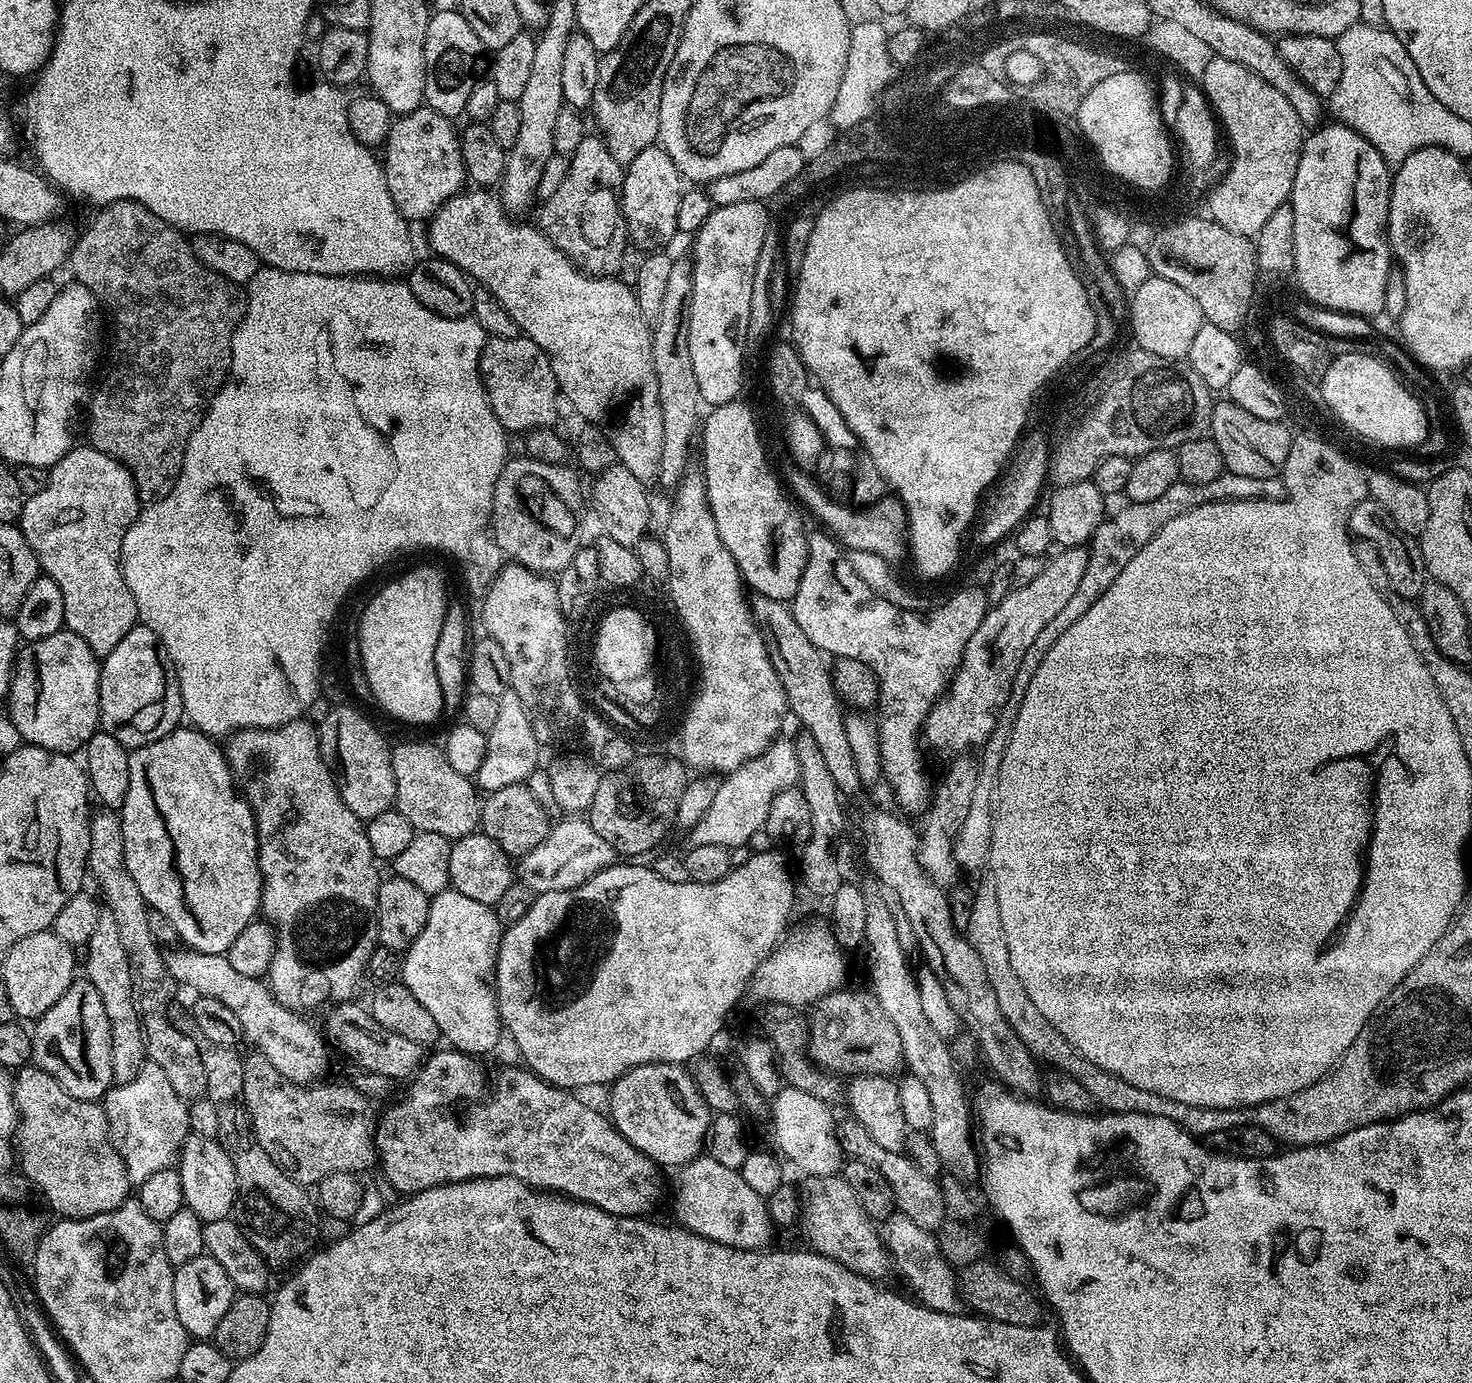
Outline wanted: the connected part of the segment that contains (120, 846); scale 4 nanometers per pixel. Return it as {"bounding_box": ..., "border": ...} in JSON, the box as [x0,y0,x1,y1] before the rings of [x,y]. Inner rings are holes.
{"bounding_box":[88,810,168,980],"border":[[[100,810],[100,813],[91,817],[92,825],[90,826],[90,850],[88,851],[88,872],[96,879],[96,884],[100,887],[104,894],[105,900],[108,902],[110,914],[118,922],[118,935],[122,938],[124,949],[128,955],[130,962],[130,970],[133,977],[152,976],[156,980],[168,980],[168,967],[164,961],[165,953],[160,952],[158,945],[152,941],[152,924],[148,921],[150,917],[149,906],[142,898],[142,890],[138,890],[138,882],[134,882],[134,878],[130,878],[130,870],[126,870],[126,862],[124,861],[124,843],[122,842],[122,826],[120,825],[120,817],[115,811]]]}

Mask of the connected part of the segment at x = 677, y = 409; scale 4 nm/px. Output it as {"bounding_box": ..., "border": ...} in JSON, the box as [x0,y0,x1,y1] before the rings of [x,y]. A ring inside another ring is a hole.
{"bounding_box":[651,259,702,490],"border":[[[673,259],[670,279],[666,282],[666,294],[662,297],[662,310],[651,325],[652,361],[658,382],[658,398],[662,406],[662,459],[658,461],[656,480],[668,490],[675,489],[684,476],[688,460],[688,447],[693,447],[698,432],[698,417],[702,401],[698,390],[698,378],[694,378],[694,366],[690,362],[690,338],[688,337],[688,303],[692,297],[691,259]]]}

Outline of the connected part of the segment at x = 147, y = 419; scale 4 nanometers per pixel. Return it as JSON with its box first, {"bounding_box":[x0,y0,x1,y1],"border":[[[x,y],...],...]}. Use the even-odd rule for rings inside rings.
{"bounding_box":[70,200,248,506],"border":[[[119,200],[113,204],[103,205],[103,207],[101,207],[97,212],[100,213],[93,218],[92,225],[90,225],[80,237],[78,235],[75,237],[74,243],[71,246],[70,255],[70,267],[72,266],[72,272],[76,275],[73,276],[75,283],[86,286],[86,290],[90,290],[94,295],[96,295],[97,301],[104,303],[105,300],[105,302],[108,303],[108,312],[112,315],[113,326],[116,327],[116,365],[113,366],[112,373],[105,378],[104,385],[102,385],[101,388],[93,394],[93,396],[91,393],[90,404],[92,400],[92,409],[90,409],[89,412],[87,409],[86,412],[86,420],[88,416],[88,436],[92,439],[89,440],[91,447],[96,448],[102,454],[113,456],[119,464],[124,465],[124,467],[131,472],[132,481],[136,484],[136,492],[140,495],[140,503],[141,505],[147,506],[149,504],[153,504],[154,502],[158,502],[162,498],[166,498],[166,494],[170,494],[172,485],[176,483],[176,476],[180,472],[180,467],[184,461],[184,447],[188,445],[190,434],[198,427],[204,413],[208,411],[208,405],[211,404],[212,399],[216,397],[216,392],[221,388],[221,386],[223,386],[224,381],[228,379],[228,367],[232,364],[232,336],[235,334],[236,328],[240,325],[240,319],[244,317],[244,311],[246,310],[248,302],[246,299],[245,289],[241,287],[241,285],[230,282],[226,278],[222,278],[222,274],[214,274],[214,270],[210,270],[206,266],[202,266],[202,262],[198,262],[198,258],[194,254],[189,237],[185,235],[185,233],[181,232],[180,229],[173,228],[171,224],[167,224],[167,222],[162,218],[158,218],[154,214],[150,214],[150,210],[146,210],[146,206],[142,206],[133,200]]]}

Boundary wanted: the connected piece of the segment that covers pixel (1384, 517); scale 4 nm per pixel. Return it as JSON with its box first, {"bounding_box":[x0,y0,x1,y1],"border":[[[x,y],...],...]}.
{"bounding_box":[1348,499,1428,601],"border":[[[1372,499],[1363,500],[1354,510],[1348,513],[1348,531],[1356,540],[1370,542],[1370,546],[1380,558],[1382,576],[1388,579],[1388,588],[1397,592],[1404,600],[1419,601],[1426,581],[1428,569],[1424,567],[1422,550],[1415,539],[1409,538],[1394,526],[1394,522]]]}

